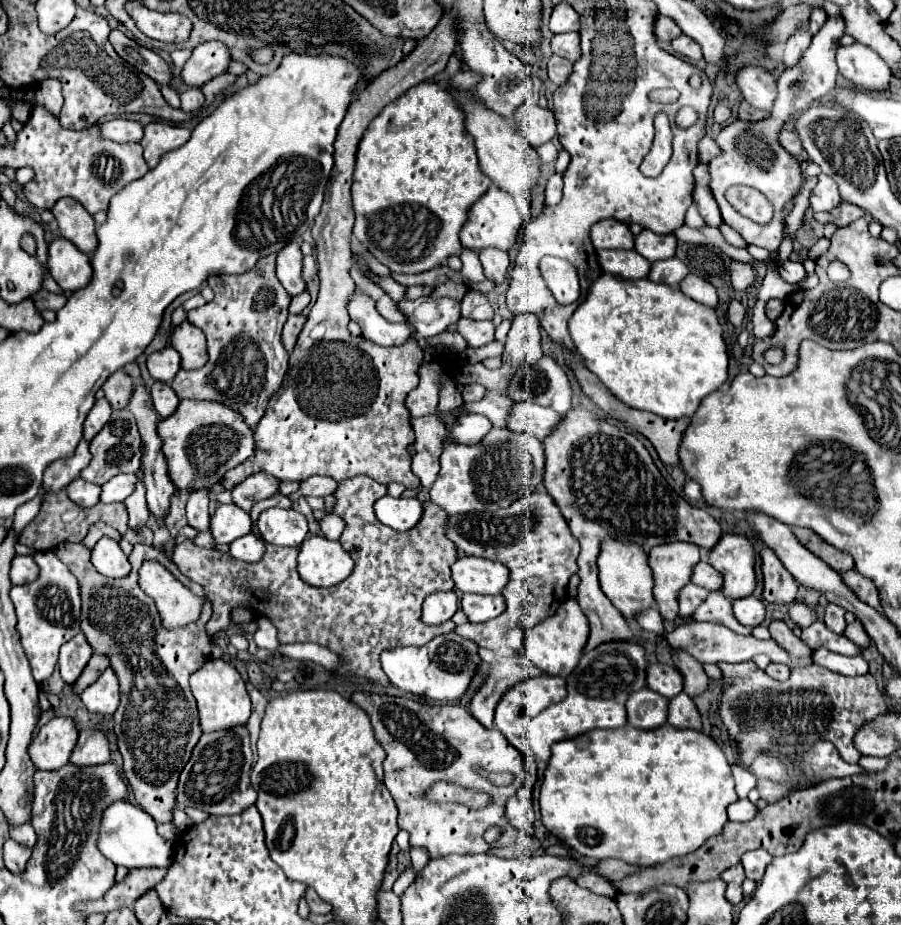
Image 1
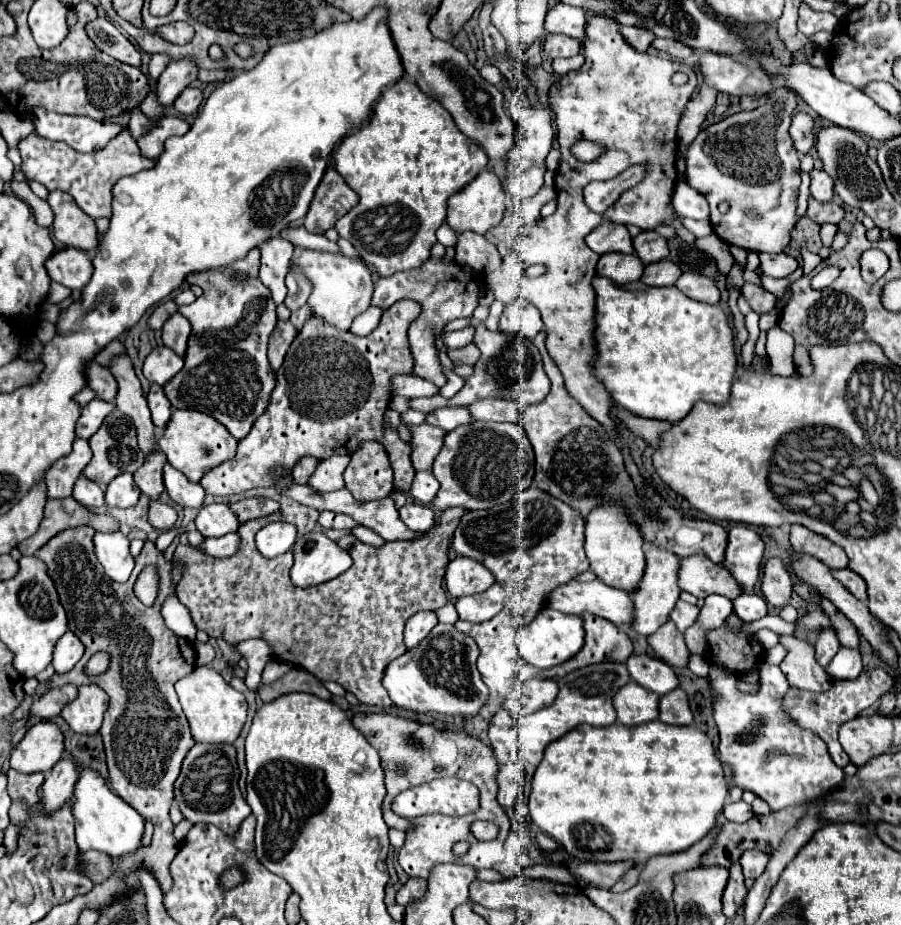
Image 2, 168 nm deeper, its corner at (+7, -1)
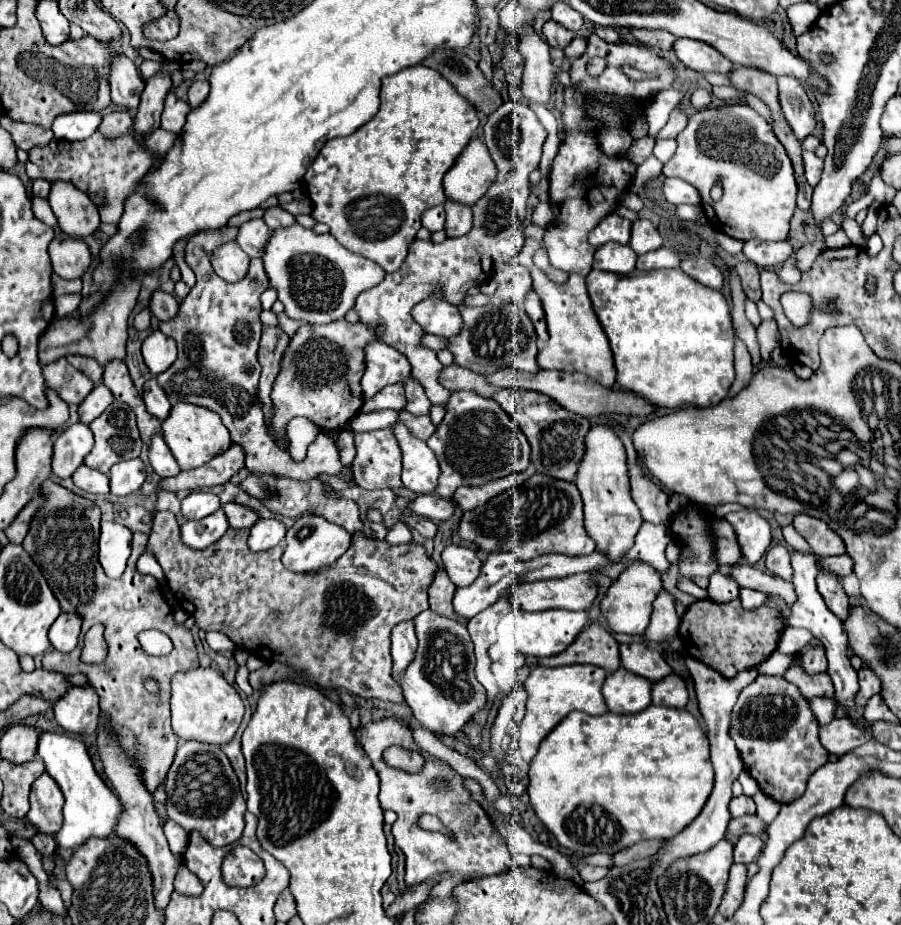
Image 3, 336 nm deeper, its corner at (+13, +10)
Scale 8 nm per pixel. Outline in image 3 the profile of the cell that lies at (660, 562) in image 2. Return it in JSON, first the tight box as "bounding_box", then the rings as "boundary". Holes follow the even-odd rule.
{"bounding_box":[601,561,661,637],"boundary":[[[643,561],[629,563],[627,569],[619,575],[617,581],[613,581],[605,597],[601,599],[601,613],[605,615],[611,631],[641,637],[649,625],[651,603],[655,601],[659,591],[661,591],[661,575],[649,563],[643,563]]]}

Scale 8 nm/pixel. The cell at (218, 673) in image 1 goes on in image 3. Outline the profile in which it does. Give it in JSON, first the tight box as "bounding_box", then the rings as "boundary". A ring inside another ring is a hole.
{"bounding_box":[171,669,243,745],"boundary":[[[191,669],[177,673],[171,681],[171,727],[175,735],[183,741],[195,739],[211,745],[229,743],[243,719],[243,701],[233,685],[229,685],[223,675],[215,669]]]}

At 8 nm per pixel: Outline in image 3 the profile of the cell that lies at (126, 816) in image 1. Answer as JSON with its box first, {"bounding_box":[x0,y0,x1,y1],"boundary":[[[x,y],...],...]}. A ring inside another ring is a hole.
{"bounding_box":[37,731,121,847],"boundary":[[[41,731],[37,755],[43,759],[45,771],[55,779],[65,797],[65,823],[61,831],[55,835],[57,847],[77,847],[85,843],[89,837],[107,837],[115,829],[117,817],[121,815],[121,801],[97,775],[83,741],[51,731]]]}

